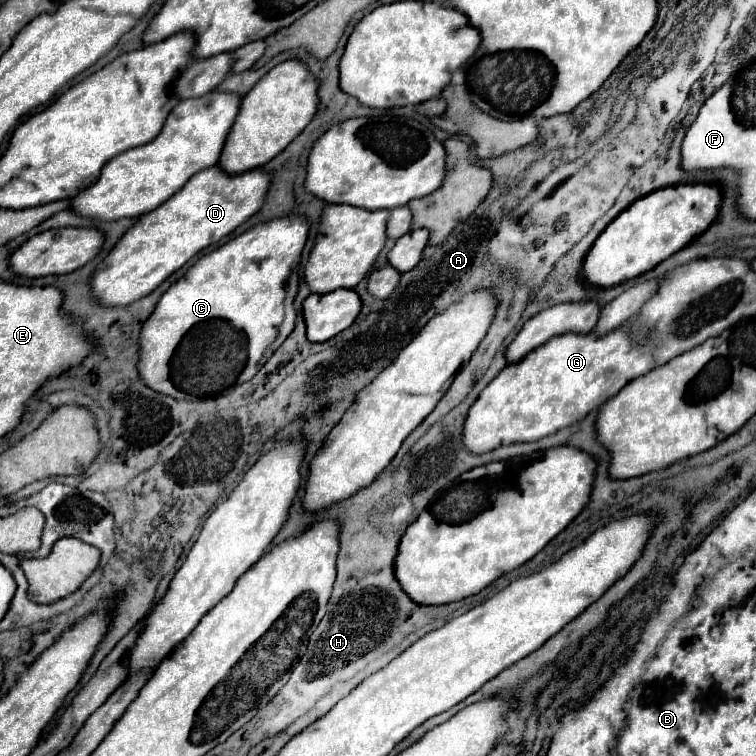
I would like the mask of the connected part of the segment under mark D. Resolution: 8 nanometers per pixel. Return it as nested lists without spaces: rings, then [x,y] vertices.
[[[214,165],[202,169],[166,203],[140,221],[118,241],[110,255],[100,263],[92,277],[92,291],[104,305],[128,305],[152,293],[166,277],[186,265],[196,253],[230,235],[238,225],[250,219],[266,199],[266,185],[272,177],[262,167],[240,175],[226,175]]]

